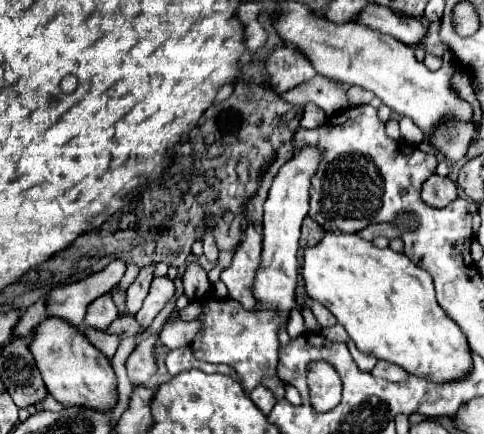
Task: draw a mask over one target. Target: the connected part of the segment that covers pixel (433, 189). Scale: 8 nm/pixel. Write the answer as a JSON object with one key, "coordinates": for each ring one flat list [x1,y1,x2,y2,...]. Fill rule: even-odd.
{"coordinates":[[432,174,422,184,422,200,434,208,442,208,442,206,450,204,456,196,458,196,456,184,448,176,442,178,438,174]]}

